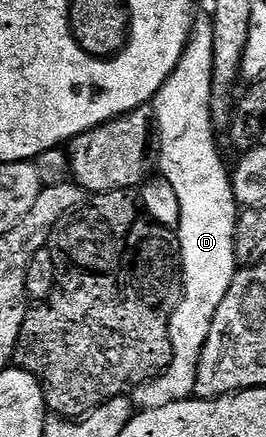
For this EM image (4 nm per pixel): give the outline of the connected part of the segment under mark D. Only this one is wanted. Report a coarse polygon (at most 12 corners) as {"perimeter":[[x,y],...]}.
{"perimeter":[[197,17],[154,99],[184,299],[137,411],[187,402],[236,278],[238,203],[212,125],[214,28]]}

